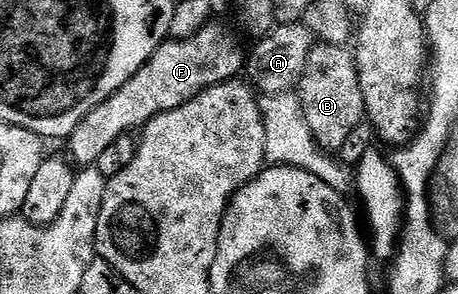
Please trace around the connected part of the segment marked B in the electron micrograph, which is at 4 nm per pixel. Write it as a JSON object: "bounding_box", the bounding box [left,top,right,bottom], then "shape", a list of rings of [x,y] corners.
{"bounding_box":[296,42,366,153],"shape":[[[315,42],[314,48],[308,53],[308,65],[304,65],[304,77],[300,77],[296,94],[302,106],[304,121],[308,121],[308,129],[312,129],[316,145],[320,145],[320,149],[327,153],[337,153],[344,141],[348,141],[352,129],[356,129],[356,125],[366,119],[358,66],[349,46]]]}

